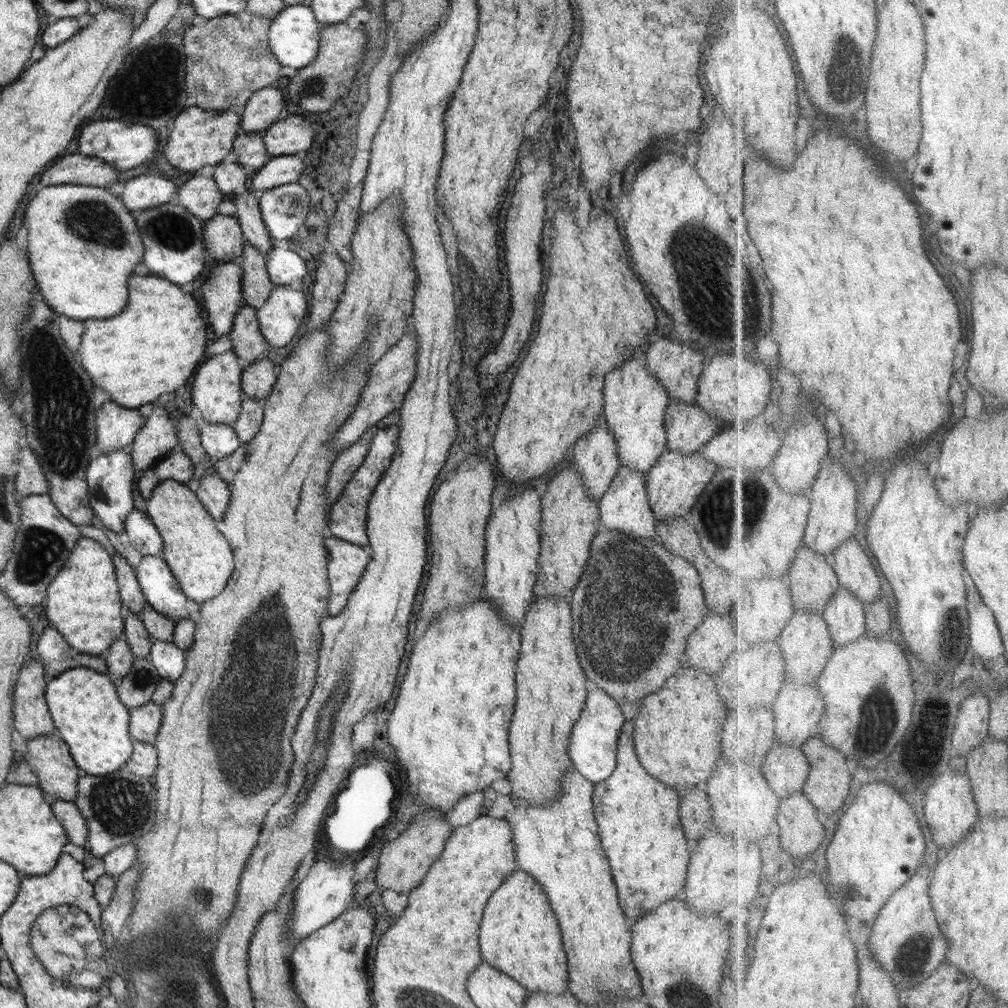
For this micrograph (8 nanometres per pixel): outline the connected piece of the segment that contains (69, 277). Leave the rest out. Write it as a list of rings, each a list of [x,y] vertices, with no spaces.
[[[60,184],[41,186],[34,198],[25,201],[23,224],[28,236],[28,262],[38,282],[39,296],[56,312],[72,320],[118,316],[128,302],[128,278],[142,262],[144,246],[132,211],[108,187]]]

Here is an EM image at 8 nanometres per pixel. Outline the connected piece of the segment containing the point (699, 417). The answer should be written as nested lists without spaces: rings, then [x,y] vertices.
[[[680,399],[669,402],[665,413],[666,448],[690,455],[700,450],[720,431],[719,420],[696,404],[684,404]]]

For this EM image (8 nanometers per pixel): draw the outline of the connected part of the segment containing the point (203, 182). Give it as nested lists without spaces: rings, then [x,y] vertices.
[[[200,173],[179,183],[176,196],[178,205],[202,221],[217,215],[218,204],[225,198],[225,194],[218,188],[213,177],[206,177]]]

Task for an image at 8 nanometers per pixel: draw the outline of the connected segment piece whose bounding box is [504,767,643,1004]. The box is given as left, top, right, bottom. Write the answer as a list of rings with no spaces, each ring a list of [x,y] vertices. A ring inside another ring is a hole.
[[[574,767],[567,768],[566,773],[561,777],[561,789],[560,795],[550,799],[548,803],[542,803],[542,808],[524,799],[511,797],[514,811],[504,816],[504,820],[508,821],[512,828],[512,842],[516,850],[518,869],[530,874],[543,886],[552,911],[556,912],[566,959],[568,959],[568,990],[584,1004],[594,1004],[594,1000],[598,1004],[598,1000],[604,999],[605,994],[608,993],[618,997],[642,999],[640,975],[632,962],[629,949],[634,920],[623,913],[617,896],[617,886],[610,873],[610,864],[600,844],[592,802],[595,786],[590,780],[581,776]]]

